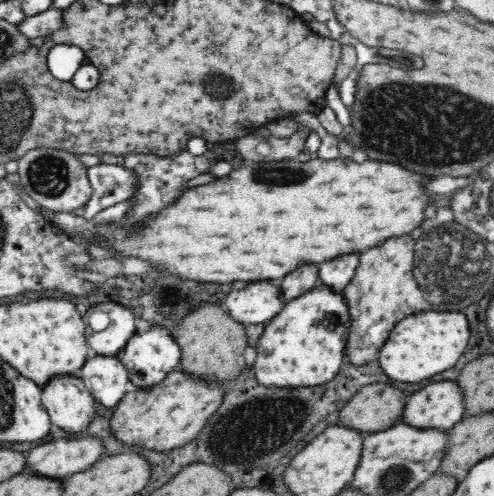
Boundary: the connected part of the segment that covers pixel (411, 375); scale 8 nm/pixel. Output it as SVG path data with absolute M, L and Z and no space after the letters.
M422 312L400 320L390 332L378 358L384 372L400 382L420 382L452 368L464 354L470 338L468 318L462 312Z

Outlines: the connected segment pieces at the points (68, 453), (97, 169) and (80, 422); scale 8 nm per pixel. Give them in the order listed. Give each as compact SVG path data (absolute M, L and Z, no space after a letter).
M92 435L50 440L26 453L25 467L48 478L67 478L86 470L104 456L102 441Z
M100 163L88 168L88 178L93 188L93 200L77 210L77 215L92 222L98 212L136 196L139 174L123 164Z
M74 375L56 376L42 388L42 404L51 424L68 432L82 432L94 418L95 398Z

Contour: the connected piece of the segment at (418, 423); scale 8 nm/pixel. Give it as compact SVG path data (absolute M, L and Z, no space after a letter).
M444 380L408 394L400 422L414 428L451 429L466 412L461 386Z

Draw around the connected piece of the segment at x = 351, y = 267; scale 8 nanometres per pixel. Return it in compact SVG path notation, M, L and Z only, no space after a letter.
M346 254L328 262L320 264L320 280L322 284L334 288L334 290L344 290L346 284L352 280L354 270L358 268L358 254Z

